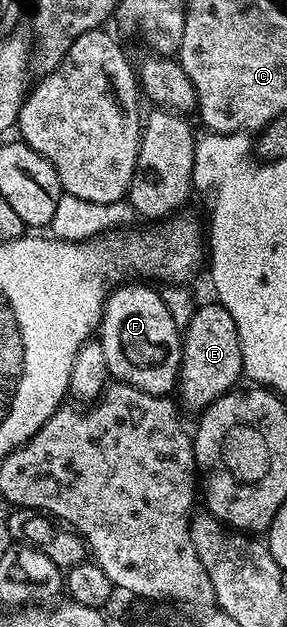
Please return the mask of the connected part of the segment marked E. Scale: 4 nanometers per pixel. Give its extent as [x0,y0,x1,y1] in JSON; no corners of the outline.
[178,304,244,411]

